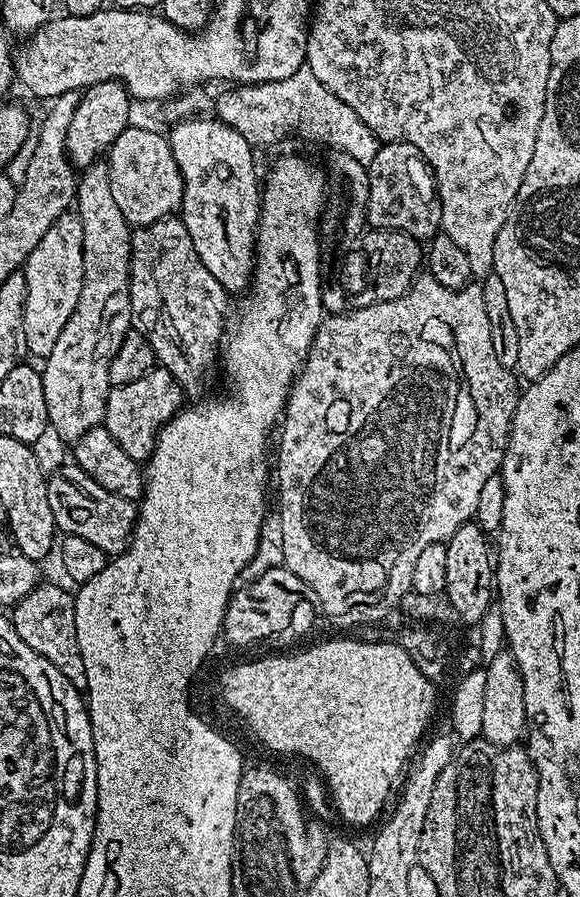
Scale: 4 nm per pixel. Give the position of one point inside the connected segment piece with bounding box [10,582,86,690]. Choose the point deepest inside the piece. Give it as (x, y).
(44, 619)

